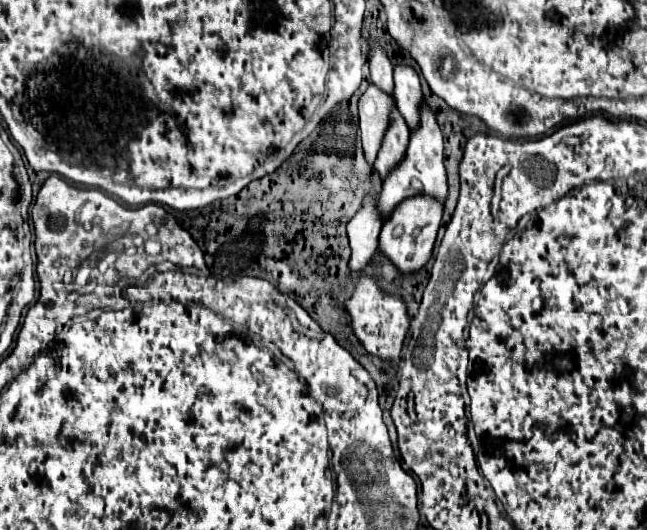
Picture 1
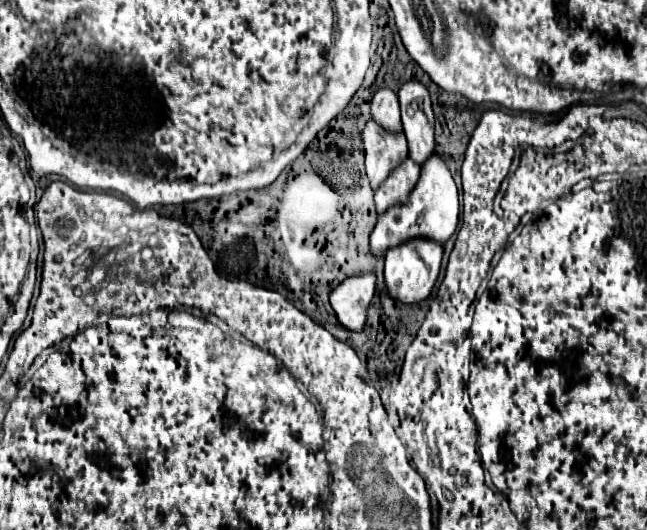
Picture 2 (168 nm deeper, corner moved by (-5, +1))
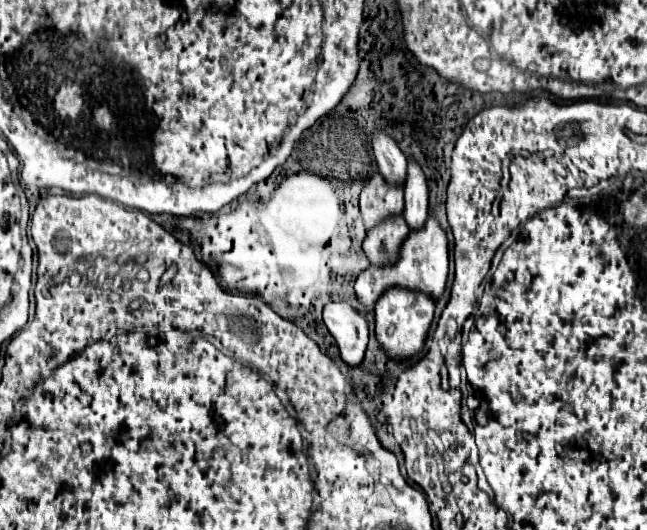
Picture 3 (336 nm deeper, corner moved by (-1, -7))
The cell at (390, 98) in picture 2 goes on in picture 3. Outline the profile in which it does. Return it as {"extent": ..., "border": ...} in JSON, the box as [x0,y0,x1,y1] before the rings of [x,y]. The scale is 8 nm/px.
{"extent":[372,131,408,187],"border":[[[376,131],[372,139],[372,147],[374,147],[378,171],[384,177],[384,181],[396,187],[404,187],[408,163],[404,153],[398,149],[398,145],[384,131]]]}

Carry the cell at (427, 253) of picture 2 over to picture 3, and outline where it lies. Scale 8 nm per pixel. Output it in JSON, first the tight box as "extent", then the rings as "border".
{"extent":[374,289,434,361],"border":[[[388,289],[374,307],[374,321],[376,321],[376,341],[380,349],[392,361],[404,361],[412,355],[418,355],[424,347],[428,337],[428,329],[434,317],[434,301],[428,295],[418,291],[404,291],[404,289]]]}

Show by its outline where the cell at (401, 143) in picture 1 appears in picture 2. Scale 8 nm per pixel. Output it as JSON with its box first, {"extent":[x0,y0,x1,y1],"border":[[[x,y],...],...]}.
{"extent":[374,157,420,213],"border":[[[406,157],[384,181],[384,185],[378,187],[374,201],[376,201],[376,209],[380,213],[380,209],[388,209],[388,205],[402,201],[404,197],[408,197],[408,189],[412,189],[412,185],[416,185],[416,177],[420,175],[420,165],[416,161],[412,161],[410,157]]]}

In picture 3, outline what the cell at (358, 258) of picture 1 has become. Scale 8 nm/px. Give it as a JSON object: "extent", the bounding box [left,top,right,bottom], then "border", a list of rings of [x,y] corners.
{"extent":[324,303,368,367],"border":[[[328,303],[324,307],[324,325],[336,339],[340,359],[350,367],[358,367],[364,359],[364,351],[368,345],[366,319],[356,313],[348,303]]]}

